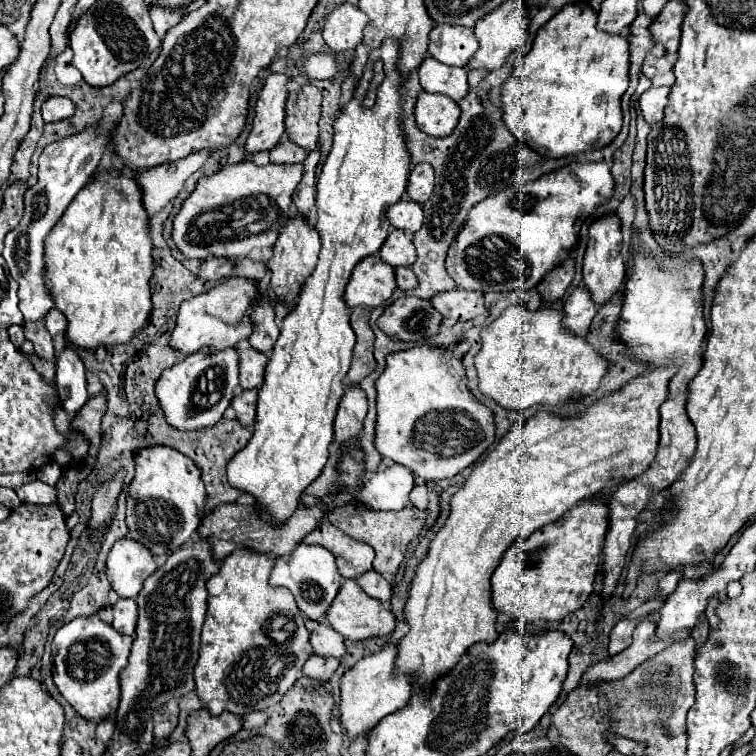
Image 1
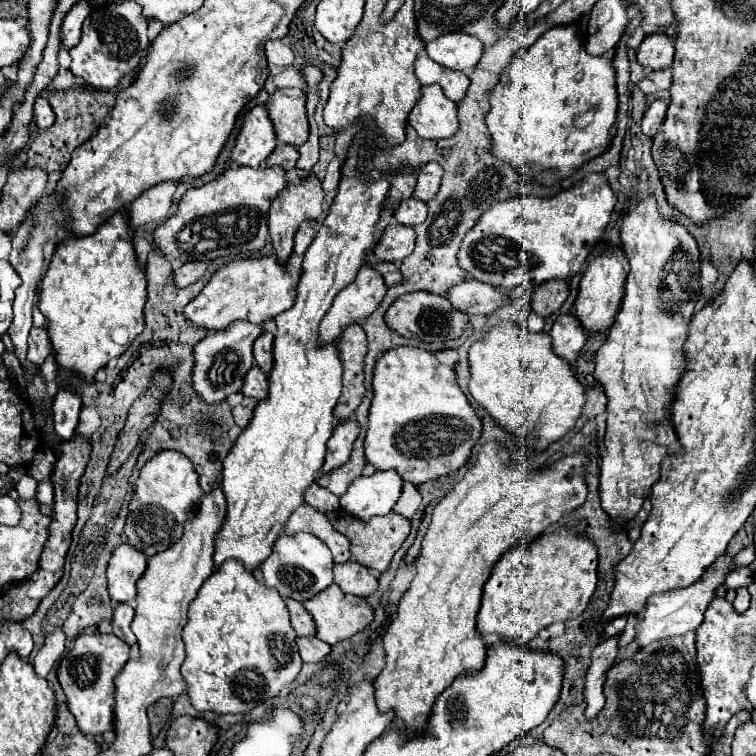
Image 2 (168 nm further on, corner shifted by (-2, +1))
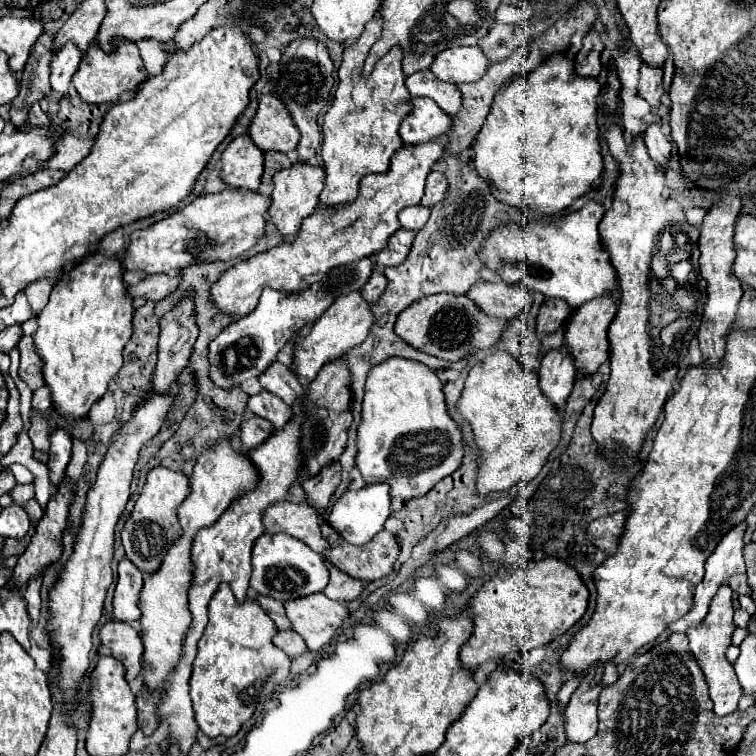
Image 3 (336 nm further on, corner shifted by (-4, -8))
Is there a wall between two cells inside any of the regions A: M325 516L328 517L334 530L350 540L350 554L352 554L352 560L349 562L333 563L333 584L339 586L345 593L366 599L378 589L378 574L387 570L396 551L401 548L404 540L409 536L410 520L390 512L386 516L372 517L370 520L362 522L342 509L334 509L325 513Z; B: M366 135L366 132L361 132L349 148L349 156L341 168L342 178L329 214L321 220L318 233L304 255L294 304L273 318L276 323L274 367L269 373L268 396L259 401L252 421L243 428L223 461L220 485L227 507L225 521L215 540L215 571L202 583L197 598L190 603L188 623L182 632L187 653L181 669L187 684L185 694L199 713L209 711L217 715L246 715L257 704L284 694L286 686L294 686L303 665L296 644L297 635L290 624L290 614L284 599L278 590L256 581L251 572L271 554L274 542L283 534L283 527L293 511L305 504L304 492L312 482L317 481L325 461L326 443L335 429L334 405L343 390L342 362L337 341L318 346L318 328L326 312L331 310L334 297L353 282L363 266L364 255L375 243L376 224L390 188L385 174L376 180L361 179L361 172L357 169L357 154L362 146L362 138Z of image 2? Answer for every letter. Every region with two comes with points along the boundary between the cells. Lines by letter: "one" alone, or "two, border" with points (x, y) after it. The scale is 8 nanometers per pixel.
A: two, border (352, 560), (358, 561), (377, 574)
B: two, border (215, 569), (226, 559), (233, 558), (237, 559), (250, 572)

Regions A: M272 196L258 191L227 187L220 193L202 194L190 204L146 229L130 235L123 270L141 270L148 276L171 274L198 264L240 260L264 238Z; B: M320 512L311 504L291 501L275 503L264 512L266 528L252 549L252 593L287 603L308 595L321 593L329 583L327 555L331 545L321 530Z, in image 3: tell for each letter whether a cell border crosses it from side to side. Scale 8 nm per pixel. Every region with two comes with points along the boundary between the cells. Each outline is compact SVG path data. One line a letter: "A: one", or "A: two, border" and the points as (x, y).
A: one
B: two, border (266, 532), (270, 534), (284, 533), (294, 536), (326, 558)

